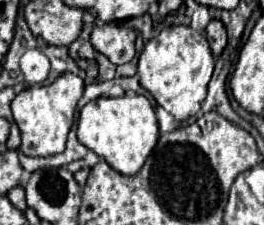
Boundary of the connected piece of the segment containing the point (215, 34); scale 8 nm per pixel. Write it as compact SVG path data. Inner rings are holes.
M211 19L209 25L207 25L207 37L209 37L209 43L211 43L213 53L219 57L221 51L225 49L225 45L227 45L225 25L223 25L219 19Z

